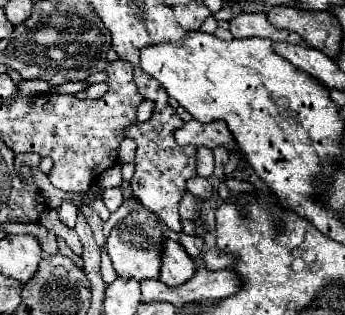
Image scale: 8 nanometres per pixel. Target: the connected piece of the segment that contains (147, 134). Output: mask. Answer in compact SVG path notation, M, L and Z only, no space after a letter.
M153 85L153 87L141 87L141 95L145 99L155 101L155 113L157 115L151 115L151 119L145 121L145 123L136 121L124 131L126 137L137 143L135 173L133 173L133 179L131 179L131 191L143 207L157 213L171 231L179 233L181 231L181 221L179 221L177 207L179 207L179 199L185 191L185 181L189 177L197 175L195 151L193 151L193 147L183 147L181 149L173 139L173 129L179 129L183 125L183 121L175 113L175 109L167 103L167 97L169 97L167 91L163 87Z

